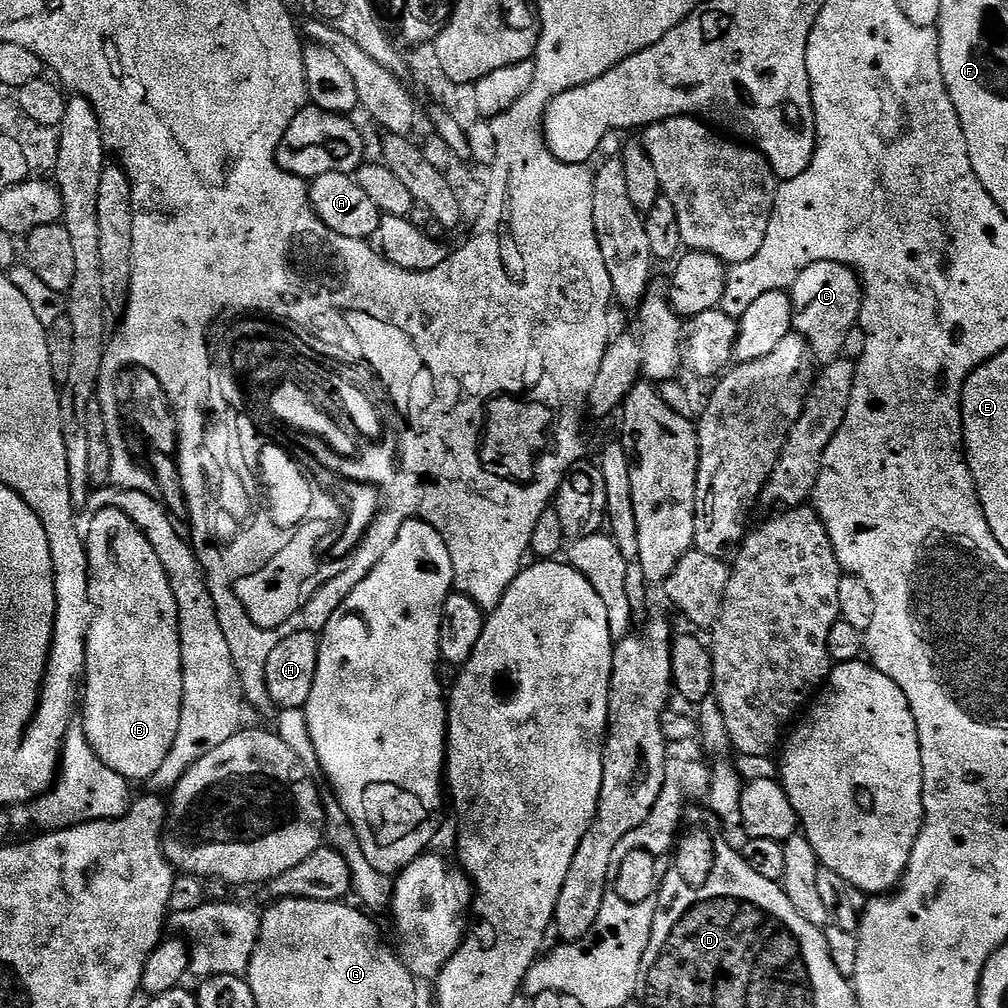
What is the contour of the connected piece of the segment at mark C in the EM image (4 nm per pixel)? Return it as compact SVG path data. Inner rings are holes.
M814 260L803 265L790 289L792 298L792 327L795 335L806 338L821 365L841 359L846 334L860 323L860 308L864 290L859 276L852 268L838 262Z

